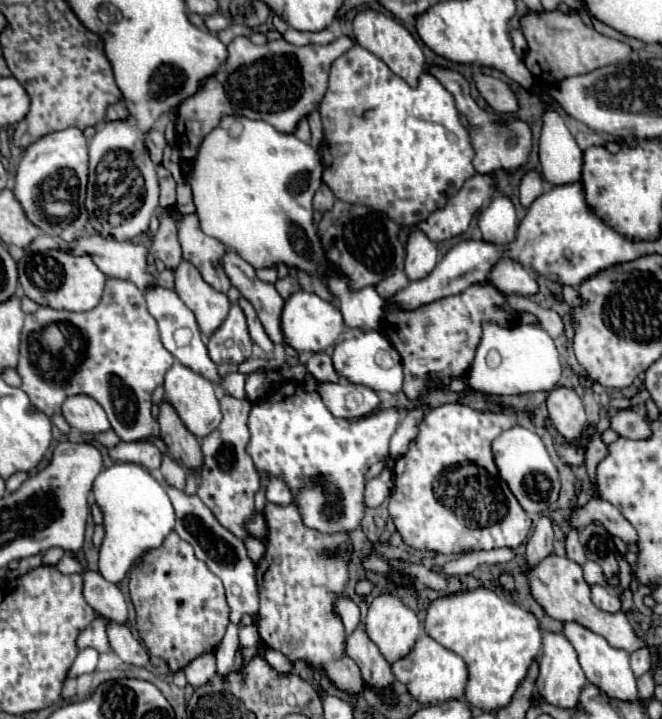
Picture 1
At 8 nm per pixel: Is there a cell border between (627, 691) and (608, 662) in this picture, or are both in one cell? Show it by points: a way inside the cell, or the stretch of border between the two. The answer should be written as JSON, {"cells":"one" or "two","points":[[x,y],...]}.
{"cells":"one","points":[[624,685]]}

